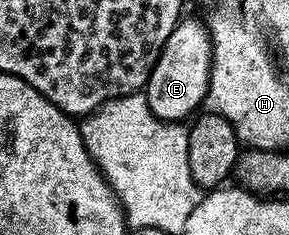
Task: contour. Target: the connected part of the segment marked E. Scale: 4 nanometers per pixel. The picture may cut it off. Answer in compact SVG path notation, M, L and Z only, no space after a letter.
M180 18L173 33L169 33L169 41L165 41L145 88L149 109L167 123L186 120L186 115L194 116L204 106L211 80L211 33L208 24L204 20L202 23L199 19L187 18Z

